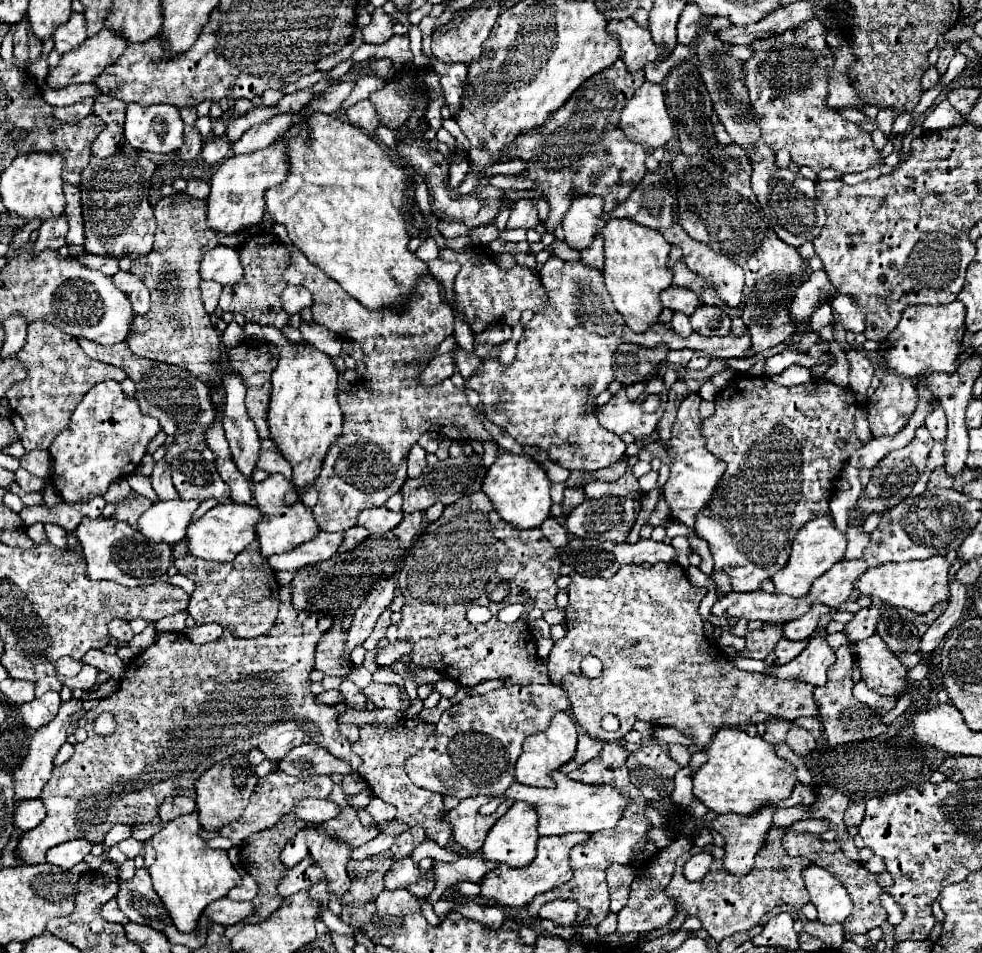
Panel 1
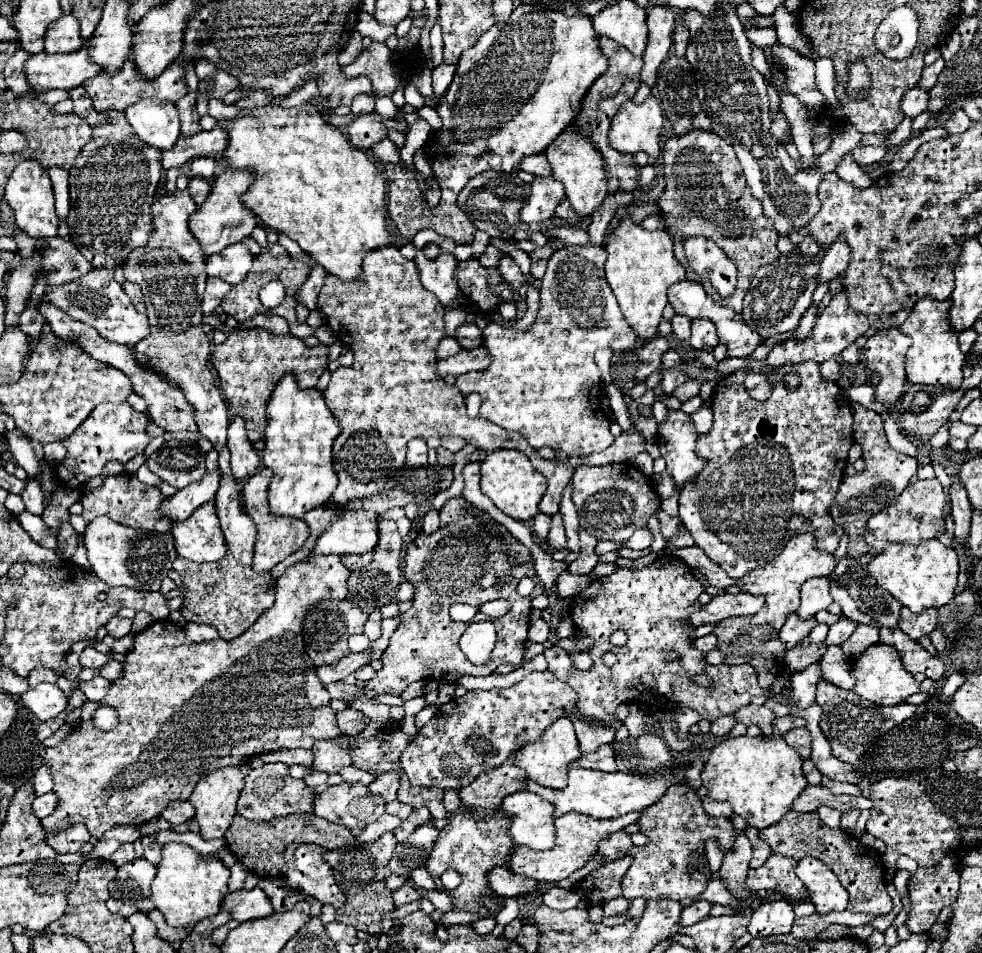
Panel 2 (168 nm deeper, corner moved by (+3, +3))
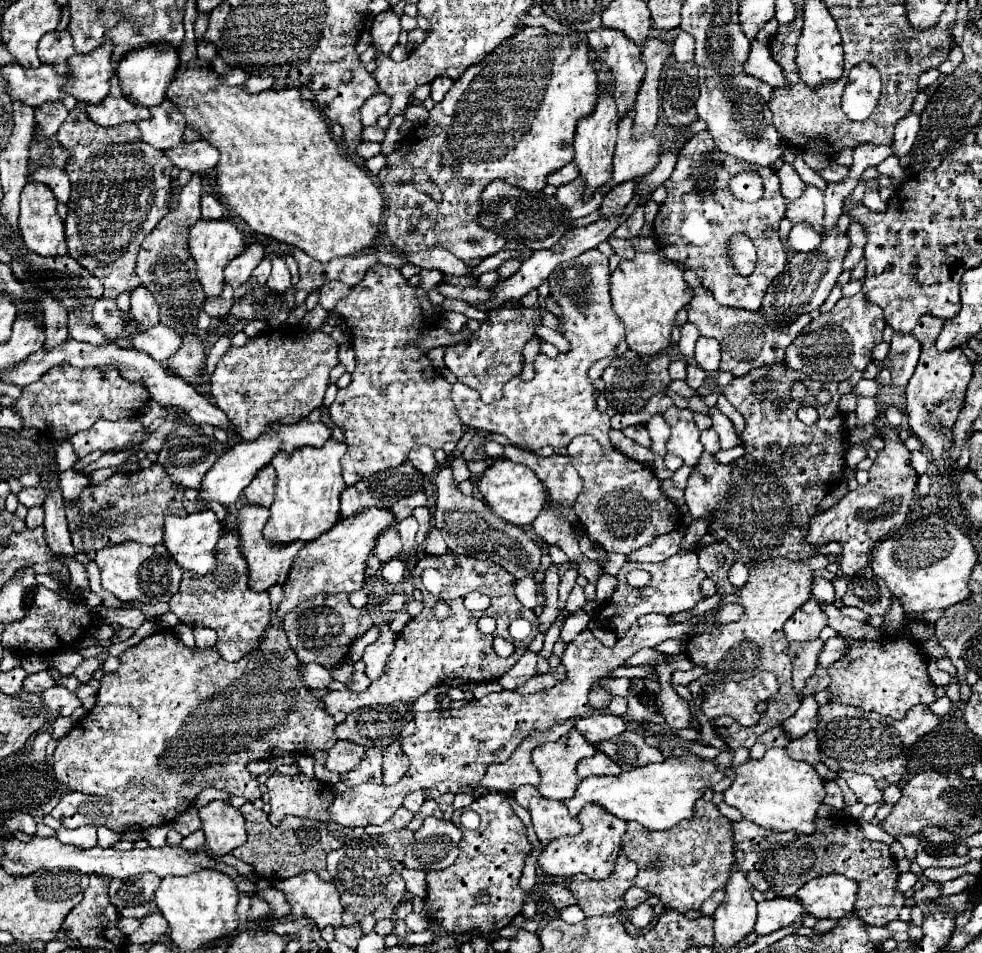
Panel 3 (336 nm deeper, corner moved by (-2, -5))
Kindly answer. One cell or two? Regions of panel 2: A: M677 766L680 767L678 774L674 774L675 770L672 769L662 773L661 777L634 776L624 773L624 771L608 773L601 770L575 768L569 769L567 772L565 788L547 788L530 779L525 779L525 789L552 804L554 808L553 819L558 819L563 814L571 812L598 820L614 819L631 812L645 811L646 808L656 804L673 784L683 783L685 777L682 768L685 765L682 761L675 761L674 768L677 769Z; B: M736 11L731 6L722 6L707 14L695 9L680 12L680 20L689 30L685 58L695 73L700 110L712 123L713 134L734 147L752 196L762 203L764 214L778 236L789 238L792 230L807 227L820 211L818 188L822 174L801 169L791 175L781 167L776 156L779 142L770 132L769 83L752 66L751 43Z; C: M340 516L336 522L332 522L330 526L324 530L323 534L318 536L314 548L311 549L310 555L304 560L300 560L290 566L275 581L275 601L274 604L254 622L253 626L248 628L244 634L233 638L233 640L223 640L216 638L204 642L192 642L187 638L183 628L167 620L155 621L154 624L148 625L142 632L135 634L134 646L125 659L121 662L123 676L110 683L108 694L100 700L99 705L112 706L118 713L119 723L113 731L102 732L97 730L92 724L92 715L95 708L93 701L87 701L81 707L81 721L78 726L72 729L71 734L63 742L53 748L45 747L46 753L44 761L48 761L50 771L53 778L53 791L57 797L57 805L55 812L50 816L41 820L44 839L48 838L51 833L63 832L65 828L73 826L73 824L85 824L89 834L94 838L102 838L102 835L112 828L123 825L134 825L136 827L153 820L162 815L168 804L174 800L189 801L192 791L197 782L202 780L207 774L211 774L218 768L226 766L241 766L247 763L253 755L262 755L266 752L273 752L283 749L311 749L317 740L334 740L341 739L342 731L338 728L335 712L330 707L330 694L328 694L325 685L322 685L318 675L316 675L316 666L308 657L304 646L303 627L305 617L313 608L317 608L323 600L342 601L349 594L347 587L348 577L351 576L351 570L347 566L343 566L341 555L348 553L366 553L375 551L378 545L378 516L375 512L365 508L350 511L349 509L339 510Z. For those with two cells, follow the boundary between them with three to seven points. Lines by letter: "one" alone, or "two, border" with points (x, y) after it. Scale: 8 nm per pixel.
A: one
B: one
C: two, border (340, 555), (324, 555), (309, 556)

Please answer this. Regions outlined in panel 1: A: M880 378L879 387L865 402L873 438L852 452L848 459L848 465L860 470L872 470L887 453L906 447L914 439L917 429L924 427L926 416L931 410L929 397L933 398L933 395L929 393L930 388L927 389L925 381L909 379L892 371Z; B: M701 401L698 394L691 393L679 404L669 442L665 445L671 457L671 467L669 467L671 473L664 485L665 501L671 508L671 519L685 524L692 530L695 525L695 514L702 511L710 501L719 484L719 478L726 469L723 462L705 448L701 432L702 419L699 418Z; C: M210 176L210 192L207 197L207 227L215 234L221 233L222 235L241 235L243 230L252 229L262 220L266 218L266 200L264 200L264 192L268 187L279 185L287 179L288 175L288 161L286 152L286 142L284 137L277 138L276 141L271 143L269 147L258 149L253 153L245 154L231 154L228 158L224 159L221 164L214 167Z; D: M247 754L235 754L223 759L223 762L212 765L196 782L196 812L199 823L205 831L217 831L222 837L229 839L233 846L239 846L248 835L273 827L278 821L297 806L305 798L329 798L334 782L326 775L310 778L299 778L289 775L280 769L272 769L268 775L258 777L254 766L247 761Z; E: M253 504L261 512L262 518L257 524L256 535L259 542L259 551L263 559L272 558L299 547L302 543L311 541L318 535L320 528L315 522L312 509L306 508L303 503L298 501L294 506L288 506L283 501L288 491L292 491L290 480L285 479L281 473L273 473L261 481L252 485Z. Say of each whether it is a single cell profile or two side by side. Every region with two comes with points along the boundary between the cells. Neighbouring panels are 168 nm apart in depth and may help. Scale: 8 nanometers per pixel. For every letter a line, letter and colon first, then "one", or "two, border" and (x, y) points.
A: two, border (915, 379), (917, 401), (914, 412), (898, 432), (893, 435), (882, 435), (873, 438)
B: one
C: one
D: two, border (259, 778), (242, 814), (217, 831)
E: one

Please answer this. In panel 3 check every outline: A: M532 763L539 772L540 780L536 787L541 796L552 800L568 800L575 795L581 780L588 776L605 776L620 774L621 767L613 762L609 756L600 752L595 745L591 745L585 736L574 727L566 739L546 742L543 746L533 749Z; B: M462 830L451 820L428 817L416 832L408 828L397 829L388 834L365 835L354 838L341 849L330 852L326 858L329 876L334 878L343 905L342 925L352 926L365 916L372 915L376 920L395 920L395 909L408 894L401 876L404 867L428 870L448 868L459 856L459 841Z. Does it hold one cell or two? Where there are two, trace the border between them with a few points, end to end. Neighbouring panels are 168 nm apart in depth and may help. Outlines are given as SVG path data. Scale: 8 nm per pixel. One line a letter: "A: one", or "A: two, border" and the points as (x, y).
A: two, border (597, 748), (590, 756), (581, 759), (576, 764), (575, 772), (580, 780)
B: two, border (414, 832), (412, 839), (405, 847), (403, 856), (404, 866)

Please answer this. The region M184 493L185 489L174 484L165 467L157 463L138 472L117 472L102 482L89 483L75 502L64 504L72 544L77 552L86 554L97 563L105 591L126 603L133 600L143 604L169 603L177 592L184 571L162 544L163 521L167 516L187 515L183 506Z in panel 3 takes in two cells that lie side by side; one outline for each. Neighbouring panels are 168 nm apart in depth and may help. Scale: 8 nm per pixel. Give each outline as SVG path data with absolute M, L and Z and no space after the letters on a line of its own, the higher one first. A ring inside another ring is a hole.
M159 463L138 472L117 472L102 482L89 483L75 502L64 504L72 544L77 552L82 552L93 560L97 551L122 542L133 541L147 546L163 543L163 521L167 516L187 515L187 510L183 506L184 493L185 489L174 484L165 467Z
M129 541L106 546L97 551L94 562L99 567L100 580L105 591L111 592L126 603L133 600L143 604L169 603L173 594L177 592L184 572L162 543L147 546Z

